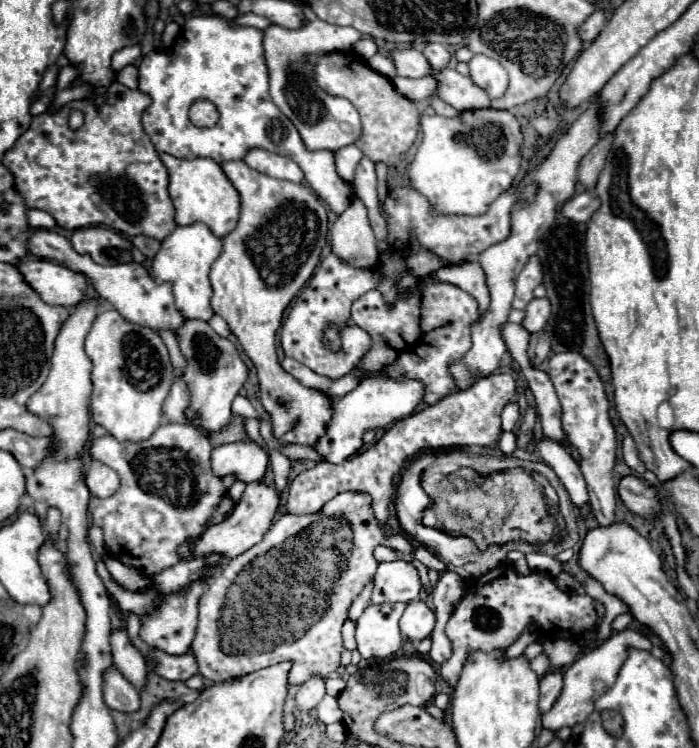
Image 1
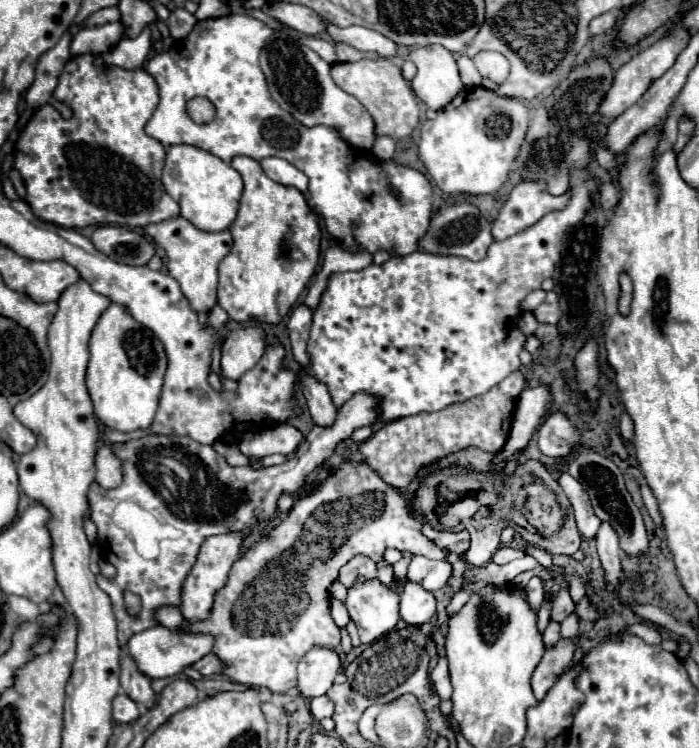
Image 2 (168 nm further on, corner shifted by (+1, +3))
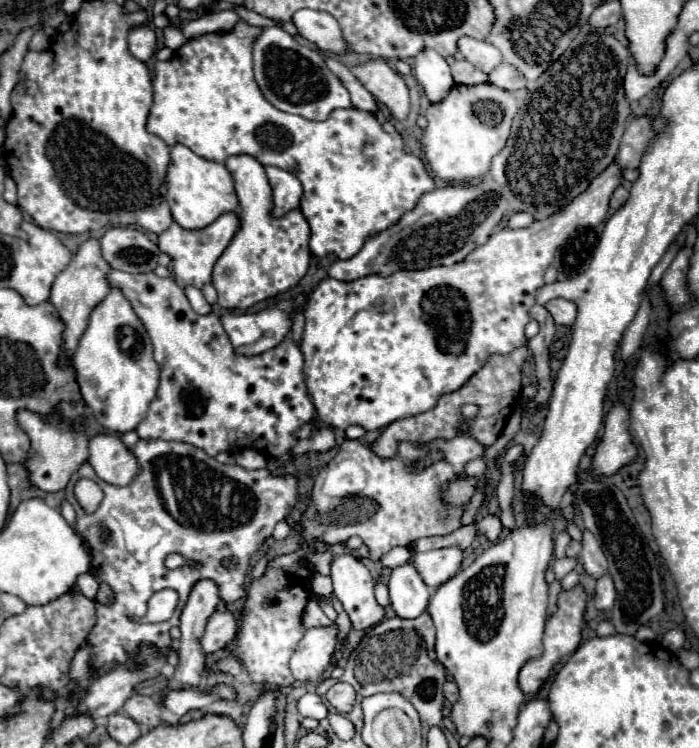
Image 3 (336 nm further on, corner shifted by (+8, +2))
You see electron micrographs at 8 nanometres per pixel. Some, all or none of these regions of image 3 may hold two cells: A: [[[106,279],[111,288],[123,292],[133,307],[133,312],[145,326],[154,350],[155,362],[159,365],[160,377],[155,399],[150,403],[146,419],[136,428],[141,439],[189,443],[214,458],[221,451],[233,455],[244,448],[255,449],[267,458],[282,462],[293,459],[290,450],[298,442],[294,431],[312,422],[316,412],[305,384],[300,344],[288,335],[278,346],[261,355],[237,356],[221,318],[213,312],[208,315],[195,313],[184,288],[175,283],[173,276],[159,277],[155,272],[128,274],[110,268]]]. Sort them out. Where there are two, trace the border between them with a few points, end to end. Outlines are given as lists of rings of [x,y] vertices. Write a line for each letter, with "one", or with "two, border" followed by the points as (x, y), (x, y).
A: one

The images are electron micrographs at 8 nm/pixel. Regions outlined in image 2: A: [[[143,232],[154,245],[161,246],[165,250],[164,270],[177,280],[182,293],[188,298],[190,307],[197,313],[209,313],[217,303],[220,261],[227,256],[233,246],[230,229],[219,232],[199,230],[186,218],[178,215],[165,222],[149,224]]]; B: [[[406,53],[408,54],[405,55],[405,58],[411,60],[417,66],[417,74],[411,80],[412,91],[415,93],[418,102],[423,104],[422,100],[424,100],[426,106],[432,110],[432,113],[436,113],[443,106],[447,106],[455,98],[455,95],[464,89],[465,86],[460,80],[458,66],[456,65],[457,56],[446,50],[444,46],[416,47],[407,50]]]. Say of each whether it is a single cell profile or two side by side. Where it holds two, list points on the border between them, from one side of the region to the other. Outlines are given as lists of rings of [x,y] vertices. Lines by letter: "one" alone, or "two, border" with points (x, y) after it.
A: one
B: one

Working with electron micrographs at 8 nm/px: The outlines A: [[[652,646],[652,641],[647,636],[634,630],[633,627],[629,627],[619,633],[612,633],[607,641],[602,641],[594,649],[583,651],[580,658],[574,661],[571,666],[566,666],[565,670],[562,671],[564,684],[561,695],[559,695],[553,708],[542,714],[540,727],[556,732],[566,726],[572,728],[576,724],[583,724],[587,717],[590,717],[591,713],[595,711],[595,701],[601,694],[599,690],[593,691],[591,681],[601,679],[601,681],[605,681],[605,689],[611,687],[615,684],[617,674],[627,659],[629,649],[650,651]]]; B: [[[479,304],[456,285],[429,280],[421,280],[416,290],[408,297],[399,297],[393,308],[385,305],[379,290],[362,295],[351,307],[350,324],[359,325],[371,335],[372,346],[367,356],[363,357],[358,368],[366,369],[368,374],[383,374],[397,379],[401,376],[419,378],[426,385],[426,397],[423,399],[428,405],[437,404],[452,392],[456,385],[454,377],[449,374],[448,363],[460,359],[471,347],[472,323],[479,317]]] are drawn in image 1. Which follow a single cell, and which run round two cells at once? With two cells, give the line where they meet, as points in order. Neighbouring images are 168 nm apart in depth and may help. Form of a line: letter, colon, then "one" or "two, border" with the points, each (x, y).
A: one
B: one

